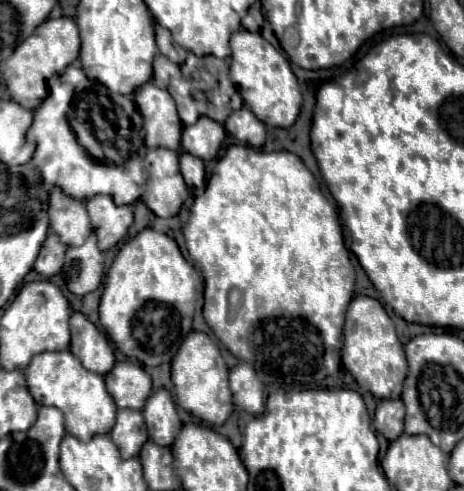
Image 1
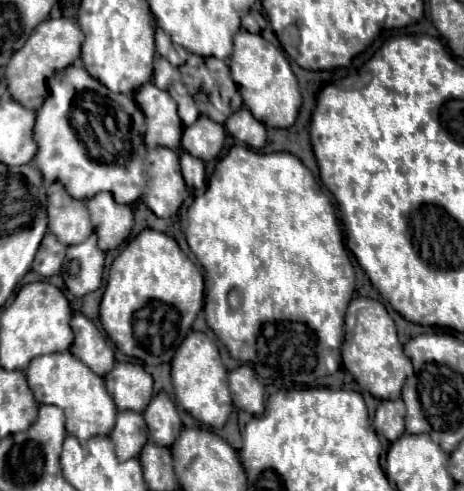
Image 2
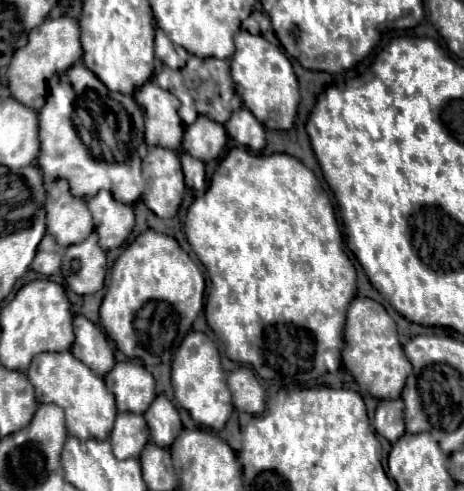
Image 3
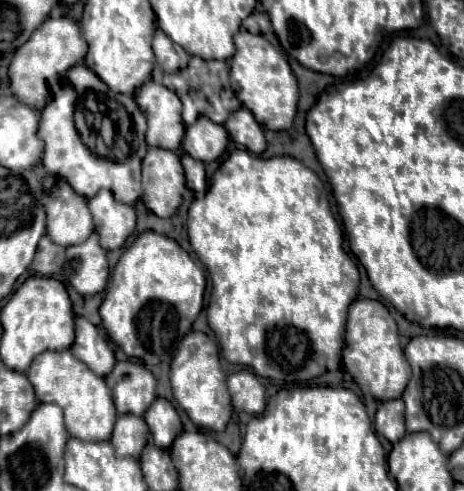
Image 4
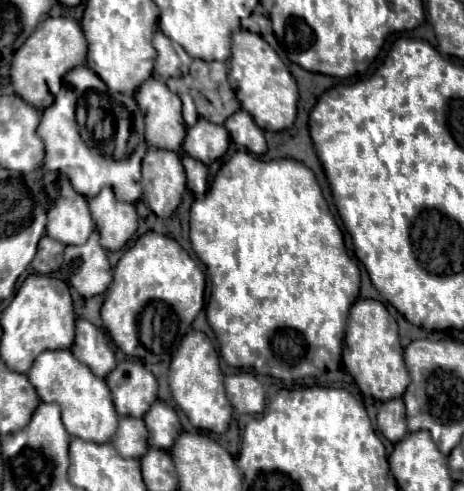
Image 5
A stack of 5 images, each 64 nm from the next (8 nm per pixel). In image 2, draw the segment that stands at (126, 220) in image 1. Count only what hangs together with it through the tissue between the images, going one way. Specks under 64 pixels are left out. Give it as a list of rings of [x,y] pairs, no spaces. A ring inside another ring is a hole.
[[[108,192],[96,194],[86,204],[100,250],[120,246],[132,230],[132,208],[116,204]]]

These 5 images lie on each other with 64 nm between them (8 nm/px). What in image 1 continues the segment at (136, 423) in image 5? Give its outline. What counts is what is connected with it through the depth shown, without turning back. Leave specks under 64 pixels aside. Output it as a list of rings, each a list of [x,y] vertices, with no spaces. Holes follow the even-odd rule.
[[[130,408],[118,410],[116,424],[114,424],[110,436],[112,436],[114,444],[118,446],[122,458],[138,456],[142,444],[148,440],[142,412],[132,412]]]

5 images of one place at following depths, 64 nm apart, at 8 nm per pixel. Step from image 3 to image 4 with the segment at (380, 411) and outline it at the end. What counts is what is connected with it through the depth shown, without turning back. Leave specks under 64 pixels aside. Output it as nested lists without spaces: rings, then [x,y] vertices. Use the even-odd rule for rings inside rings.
[[[402,398],[379,402],[378,412],[376,412],[376,418],[374,418],[374,428],[380,436],[388,438],[392,444],[406,434]]]

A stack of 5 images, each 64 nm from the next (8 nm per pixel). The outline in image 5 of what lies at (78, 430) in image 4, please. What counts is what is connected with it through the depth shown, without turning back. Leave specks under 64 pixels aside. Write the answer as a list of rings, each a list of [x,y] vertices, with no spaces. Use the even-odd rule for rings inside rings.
[[[46,350],[42,352],[28,378],[36,388],[36,394],[42,402],[54,402],[62,408],[62,422],[70,436],[88,440],[88,442],[108,442],[118,426],[118,414],[112,404],[112,394],[102,378],[94,376],[86,364],[80,364],[70,350]]]

